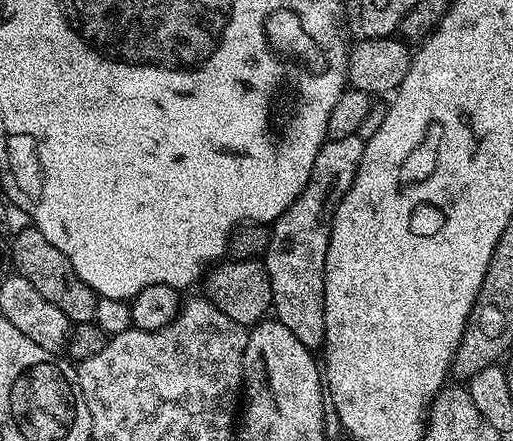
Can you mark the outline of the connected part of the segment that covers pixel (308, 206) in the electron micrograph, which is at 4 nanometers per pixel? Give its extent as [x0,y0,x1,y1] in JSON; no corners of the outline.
[262,163,358,351]

